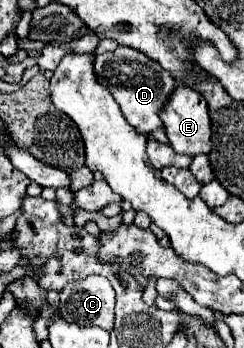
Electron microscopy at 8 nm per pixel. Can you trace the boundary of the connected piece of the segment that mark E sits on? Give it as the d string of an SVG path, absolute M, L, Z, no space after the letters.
M178 86L174 90L174 94L170 96L170 100L160 116L162 116L162 122L166 126L168 140L178 154L186 154L190 158L194 158L198 154L210 154L210 150L212 150L210 112L208 112L206 100L202 98L200 92L196 92L194 88L188 88L188 86Z

